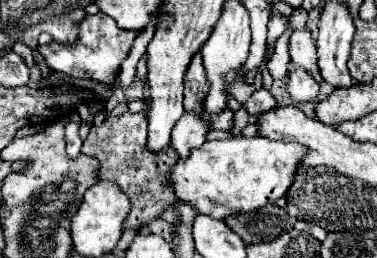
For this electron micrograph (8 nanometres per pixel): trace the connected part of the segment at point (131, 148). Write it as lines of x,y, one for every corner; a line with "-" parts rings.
120,102
108,116
102,126
92,126
88,138
84,140
82,152
100,160
100,180
116,182
122,192
130,198
130,214
124,222
124,228
140,228
150,220
158,218
174,202
174,192
168,182
170,170
174,168
178,154
168,148
162,152
150,152
146,148
148,120
142,114
130,114
128,104

